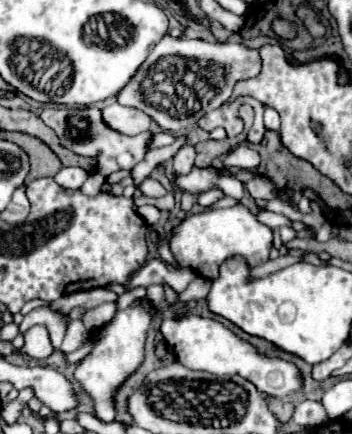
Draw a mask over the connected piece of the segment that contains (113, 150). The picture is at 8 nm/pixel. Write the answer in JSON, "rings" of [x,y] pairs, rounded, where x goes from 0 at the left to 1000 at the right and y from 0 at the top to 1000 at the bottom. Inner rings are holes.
{"rings":[[[136,247],[119,256],[119,279],[159,302],[170,329],[182,329],[182,339],[193,339],[205,353],[278,366],[284,399],[295,408],[307,408],[313,399],[341,394],[341,389],[375,389],[386,376],[398,376],[409,366],[409,357],[420,353],[420,334],[432,320],[426,302],[409,302],[409,306],[375,311],[375,316],[318,302],[295,283],[278,247],[165,247],[165,251]]]}

